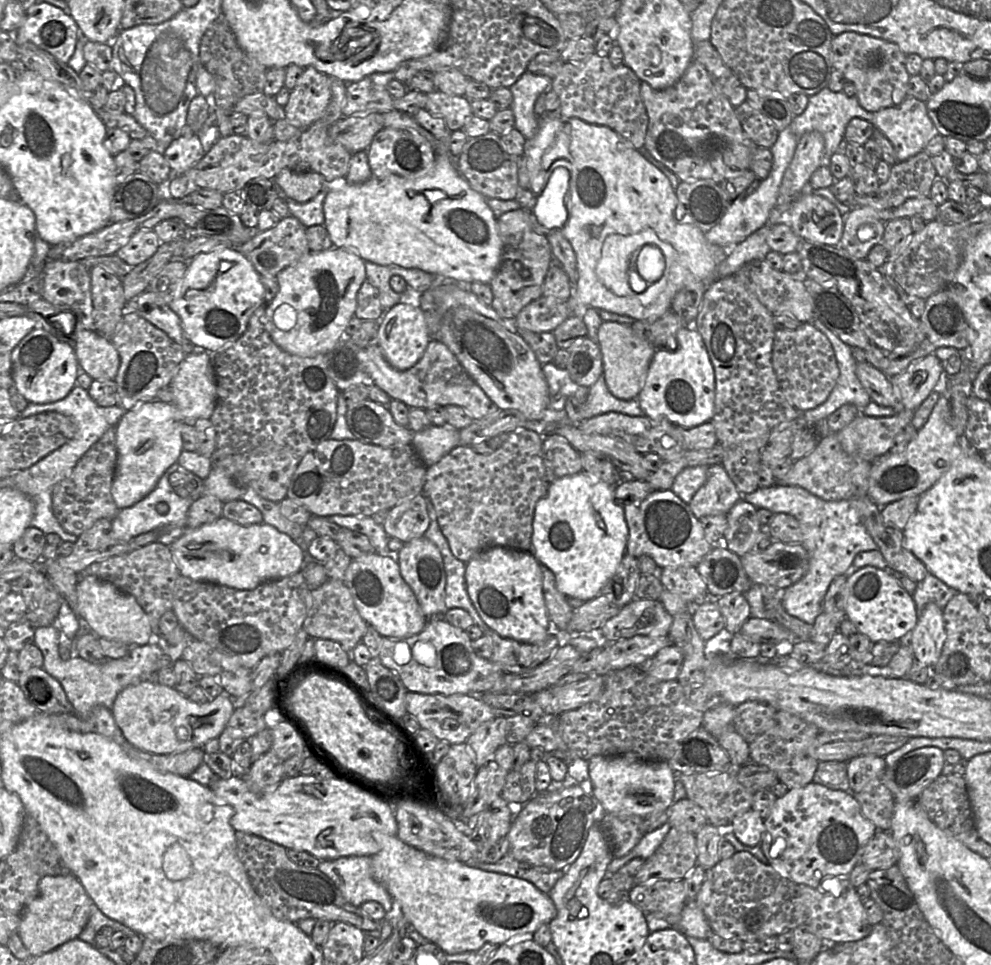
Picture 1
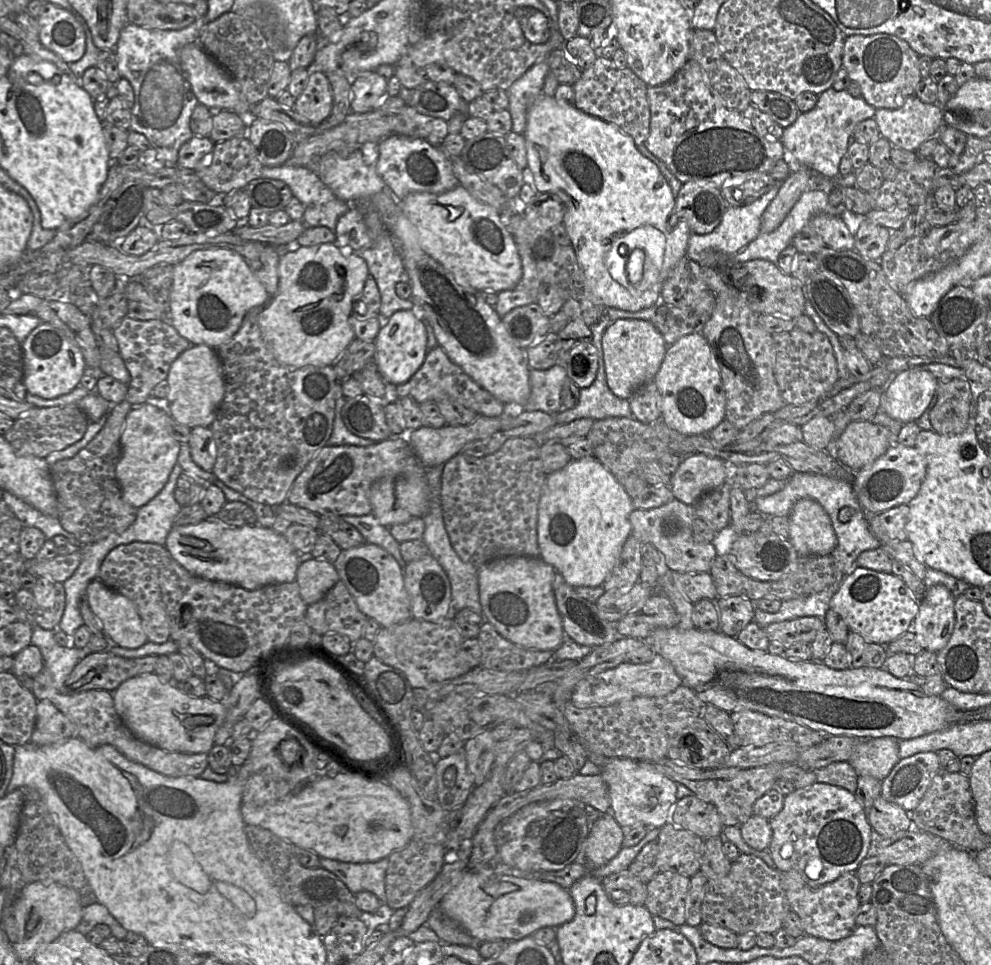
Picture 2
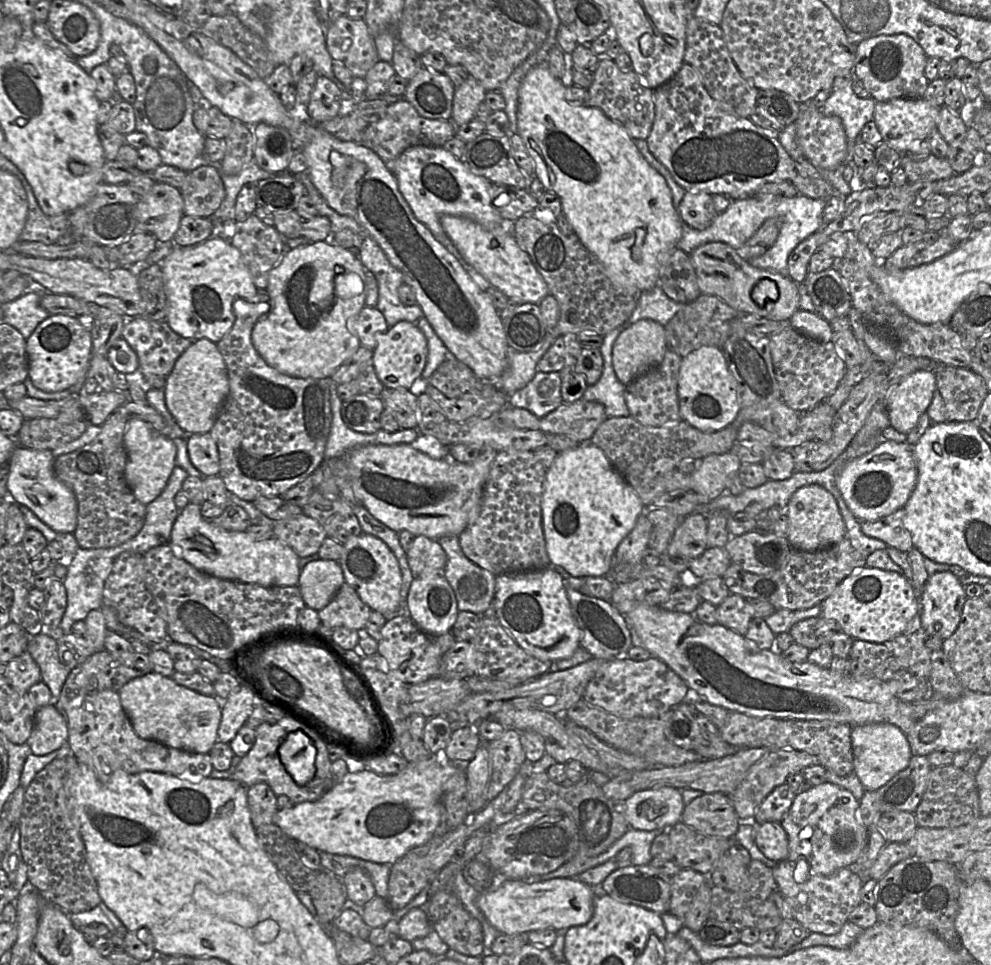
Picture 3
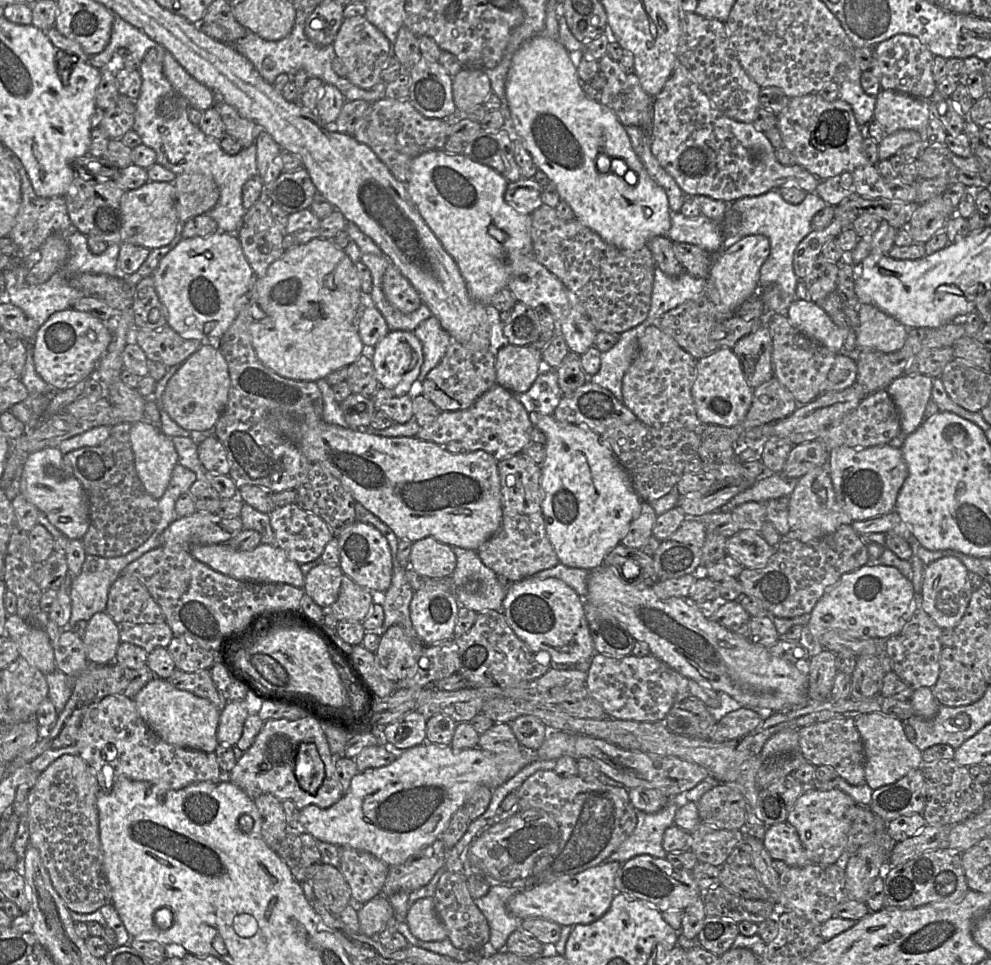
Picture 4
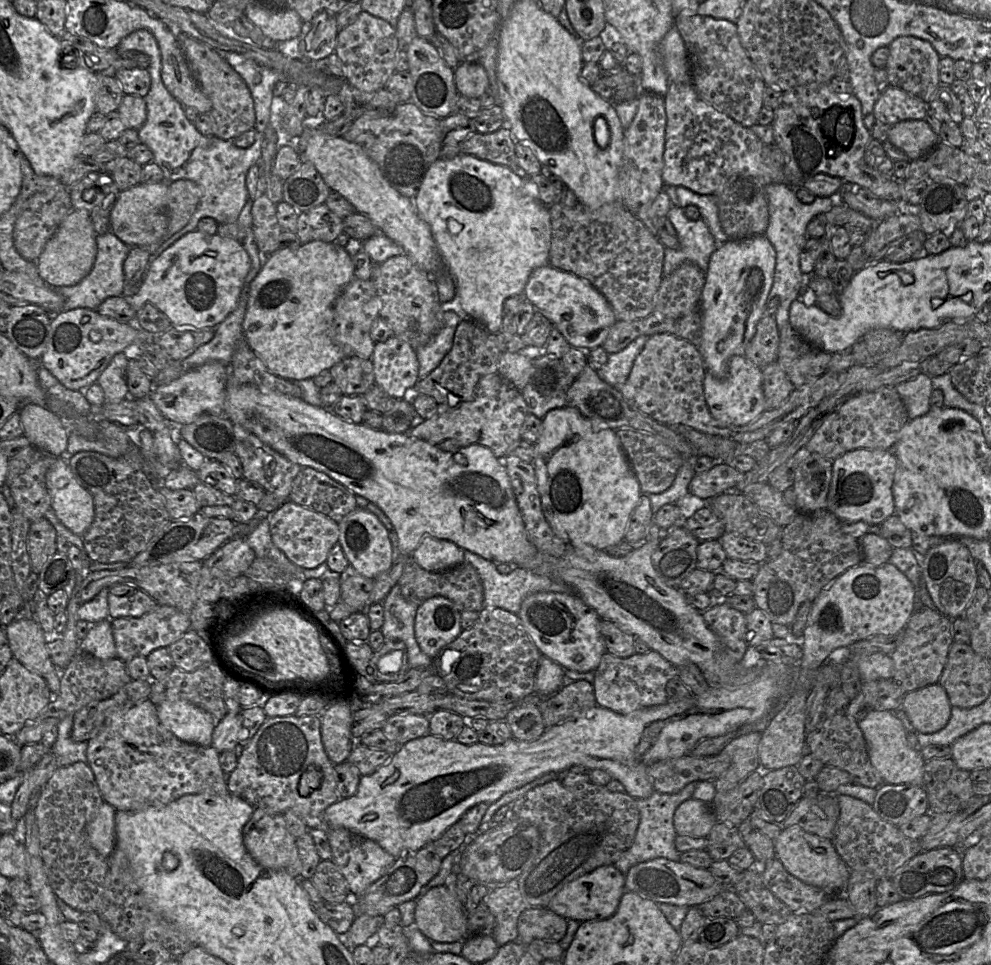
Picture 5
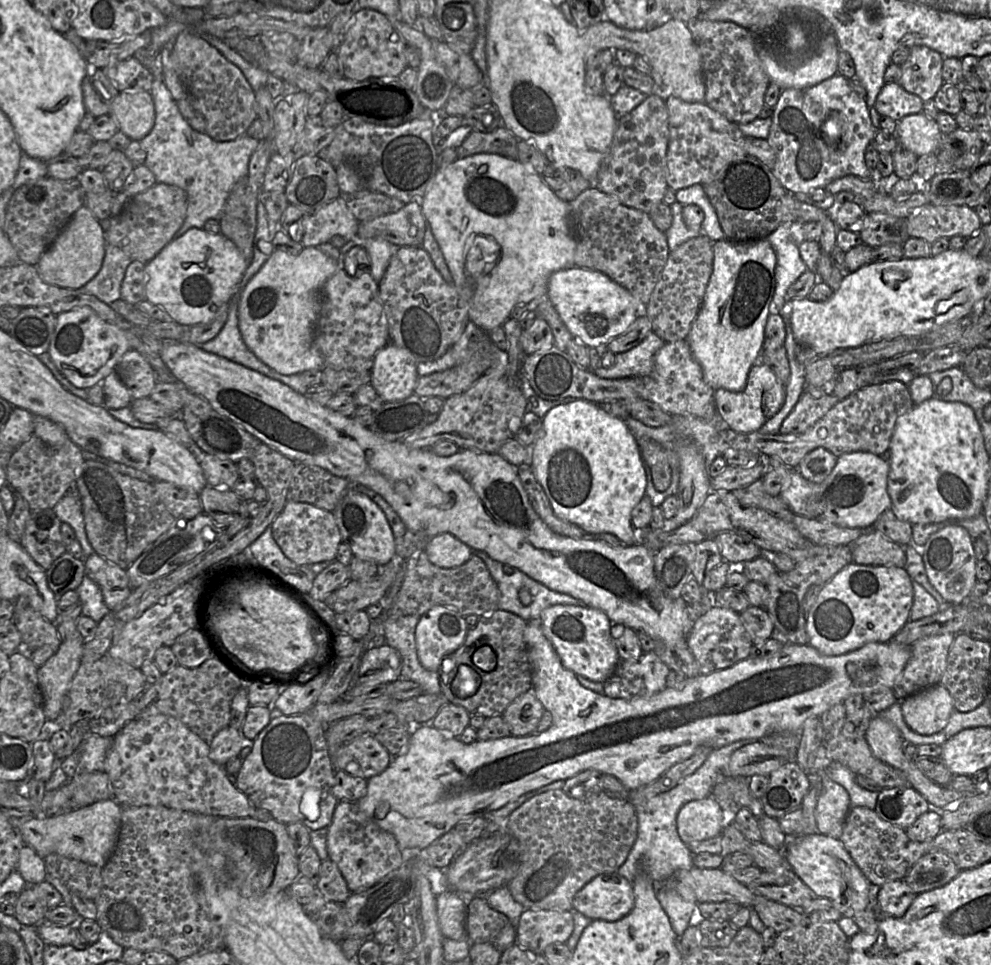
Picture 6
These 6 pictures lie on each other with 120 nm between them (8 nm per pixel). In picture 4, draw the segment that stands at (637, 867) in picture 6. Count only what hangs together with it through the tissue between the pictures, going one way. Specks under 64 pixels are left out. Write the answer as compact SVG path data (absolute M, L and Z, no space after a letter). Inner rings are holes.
M670 799L666 806L656 813L647 814L637 810L637 825L632 834L602 863L624 863L639 855L651 855L666 858L667 852L662 846L663 835L674 824L679 799Z

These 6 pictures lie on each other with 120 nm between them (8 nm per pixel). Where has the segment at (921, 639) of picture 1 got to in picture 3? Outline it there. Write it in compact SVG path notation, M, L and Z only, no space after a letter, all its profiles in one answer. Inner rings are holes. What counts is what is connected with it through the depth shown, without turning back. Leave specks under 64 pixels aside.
M936 572L929 576L920 590L921 624L926 633L942 640L949 638L958 627L966 599L965 586L951 572Z

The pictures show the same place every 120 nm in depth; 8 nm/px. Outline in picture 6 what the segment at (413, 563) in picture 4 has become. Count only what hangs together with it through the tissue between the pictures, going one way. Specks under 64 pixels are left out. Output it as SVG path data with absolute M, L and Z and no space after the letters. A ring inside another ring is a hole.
M450 533L431 537L424 552L428 560L440 568L456 568L472 556L472 548Z

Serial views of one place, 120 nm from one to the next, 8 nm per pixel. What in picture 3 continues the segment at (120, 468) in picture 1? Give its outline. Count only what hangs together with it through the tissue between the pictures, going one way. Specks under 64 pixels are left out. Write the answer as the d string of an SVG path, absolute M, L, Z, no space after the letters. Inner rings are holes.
M138 419L129 420L124 445L127 452L125 480L136 499L148 505L161 494L176 466L176 445L150 423Z

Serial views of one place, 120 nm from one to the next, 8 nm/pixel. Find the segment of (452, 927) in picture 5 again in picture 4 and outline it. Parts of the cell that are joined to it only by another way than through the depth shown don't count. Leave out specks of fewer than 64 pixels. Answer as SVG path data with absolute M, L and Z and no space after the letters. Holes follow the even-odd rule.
M425 897L414 902L404 918L411 933L422 941L442 941L447 939L447 931L438 917L433 897Z

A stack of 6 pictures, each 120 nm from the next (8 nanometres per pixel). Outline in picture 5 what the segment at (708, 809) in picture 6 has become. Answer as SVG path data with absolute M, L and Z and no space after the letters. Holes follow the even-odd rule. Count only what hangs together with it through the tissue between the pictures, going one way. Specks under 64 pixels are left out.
M691 798L677 807L673 822L677 835L707 837L717 821L709 804Z

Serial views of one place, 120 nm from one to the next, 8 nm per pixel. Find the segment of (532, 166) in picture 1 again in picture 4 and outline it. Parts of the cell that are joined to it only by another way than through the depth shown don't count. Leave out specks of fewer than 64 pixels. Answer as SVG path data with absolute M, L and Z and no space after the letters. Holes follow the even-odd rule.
M545 33L539 34L526 41L514 53L512 57L511 65L506 77L505 94L511 115L511 131L513 133L513 136L517 136L523 141L524 147L532 156L532 159L538 170L545 173L548 176L549 180L555 184L560 199L566 202L571 207L574 212L575 218L578 221L580 221L583 225L597 233L608 244L622 250L636 251L644 246L647 246L648 242L652 238L656 236L667 235L671 227L671 210L669 208L669 202L666 192L649 175L646 167L633 150L630 138L625 130L625 127L622 125L614 112L607 106L601 104L599 101L594 101L590 99L585 94L582 88L582 82L579 79L577 72L576 56L571 54L563 44L561 44L559 41L549 38ZM600 154L608 156L611 160L615 158L624 160L629 169L633 170L636 173L638 177L637 183L634 185L627 183L622 178L623 176L616 175L611 171L611 166L609 171L600 172L597 169L596 164L598 156Z

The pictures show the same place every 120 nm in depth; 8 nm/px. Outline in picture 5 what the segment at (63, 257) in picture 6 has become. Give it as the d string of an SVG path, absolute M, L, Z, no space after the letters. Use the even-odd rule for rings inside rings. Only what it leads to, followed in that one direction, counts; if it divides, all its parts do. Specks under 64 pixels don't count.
M87 210L70 211L36 260L39 276L51 287L72 286L79 283L89 274L95 262L96 236L90 213Z

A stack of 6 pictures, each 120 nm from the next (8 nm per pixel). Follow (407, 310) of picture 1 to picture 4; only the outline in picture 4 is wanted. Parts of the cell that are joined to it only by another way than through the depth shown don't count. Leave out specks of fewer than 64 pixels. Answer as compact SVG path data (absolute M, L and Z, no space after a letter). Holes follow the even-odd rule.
M391 331L380 340L372 350L368 350L372 360L374 374L380 387L394 396L410 393L412 385L420 374L424 361L422 344L411 331Z

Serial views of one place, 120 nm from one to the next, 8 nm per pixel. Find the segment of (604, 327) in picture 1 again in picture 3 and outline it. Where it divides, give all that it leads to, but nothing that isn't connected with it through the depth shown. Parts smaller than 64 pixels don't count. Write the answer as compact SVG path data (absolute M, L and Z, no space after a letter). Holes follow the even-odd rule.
M640 319L624 329L612 347L613 369L625 386L662 362L668 349L665 328L657 321Z

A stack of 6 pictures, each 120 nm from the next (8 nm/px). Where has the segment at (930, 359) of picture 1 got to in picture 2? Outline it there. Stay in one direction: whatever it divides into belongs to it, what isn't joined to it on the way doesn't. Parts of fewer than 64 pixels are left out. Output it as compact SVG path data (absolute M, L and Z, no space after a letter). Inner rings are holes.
M910 369L892 374L890 382L883 389L881 409L888 416L903 424L916 422L936 394L938 384L939 380L925 370Z

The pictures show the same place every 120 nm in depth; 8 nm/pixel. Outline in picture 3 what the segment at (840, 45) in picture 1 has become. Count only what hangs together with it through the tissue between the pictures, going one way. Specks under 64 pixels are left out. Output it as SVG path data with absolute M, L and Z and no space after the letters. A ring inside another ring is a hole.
M905 34L880 35L856 45L852 74L862 81L876 102L893 98L923 98L929 80L924 75L927 56L921 46Z

